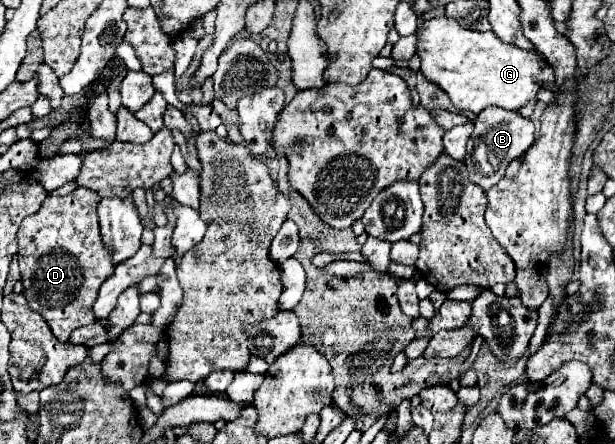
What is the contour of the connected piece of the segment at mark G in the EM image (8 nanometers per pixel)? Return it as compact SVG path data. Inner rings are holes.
M433 18L417 30L417 54L421 56L421 72L441 86L453 106L479 114L487 106L501 106L517 112L529 100L537 100L539 90L547 82L555 82L551 68L537 50L517 50L501 42L493 32L465 30L453 18Z

